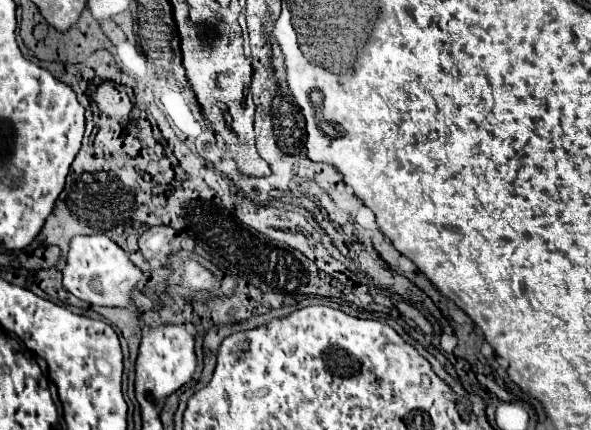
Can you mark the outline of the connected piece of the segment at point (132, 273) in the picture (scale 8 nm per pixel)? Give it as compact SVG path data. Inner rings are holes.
M102 234L76 236L72 238L66 260L68 264L64 268L64 288L72 292L76 298L98 306L132 308L134 292L138 282L142 280L142 272L126 258L124 250L116 242Z

